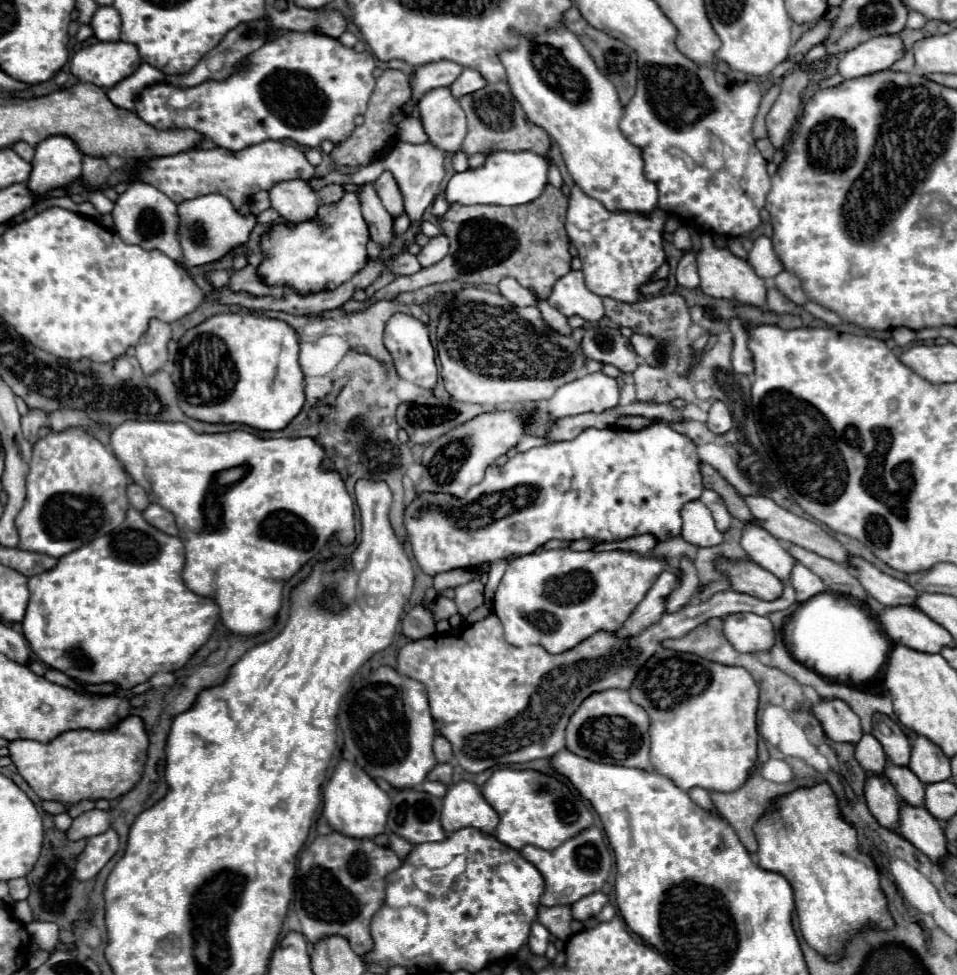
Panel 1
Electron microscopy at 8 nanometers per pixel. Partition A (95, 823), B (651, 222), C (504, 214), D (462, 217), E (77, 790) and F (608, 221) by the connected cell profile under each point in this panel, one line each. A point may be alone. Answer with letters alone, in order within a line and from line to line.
A
B F
C D
E

